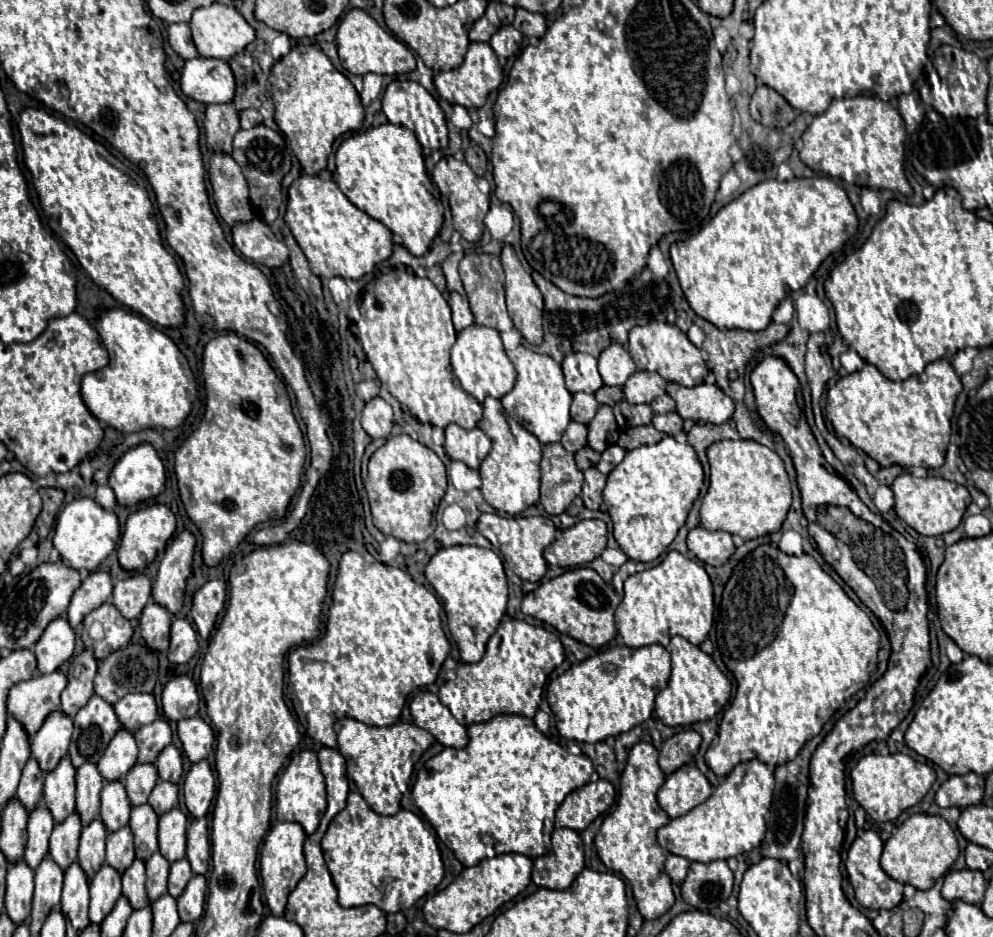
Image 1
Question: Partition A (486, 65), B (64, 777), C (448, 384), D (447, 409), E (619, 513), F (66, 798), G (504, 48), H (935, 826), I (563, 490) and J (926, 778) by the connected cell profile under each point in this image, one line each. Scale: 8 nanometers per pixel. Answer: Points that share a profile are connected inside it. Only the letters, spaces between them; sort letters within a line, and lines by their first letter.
A
B F
C D
E
G
H
I
J

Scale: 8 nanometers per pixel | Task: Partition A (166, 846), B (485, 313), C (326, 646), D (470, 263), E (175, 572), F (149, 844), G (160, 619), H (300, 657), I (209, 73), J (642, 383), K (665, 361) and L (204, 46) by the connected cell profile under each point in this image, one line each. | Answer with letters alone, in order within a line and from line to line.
A
B D
C H
E
F
G
I
J
K
L

